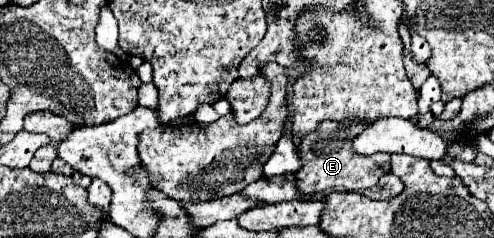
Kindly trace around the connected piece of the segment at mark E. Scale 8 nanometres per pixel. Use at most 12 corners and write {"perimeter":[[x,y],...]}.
{"perimeter":[[323,122],[297,146],[299,192],[357,192],[390,154],[355,154],[361,122]]}

